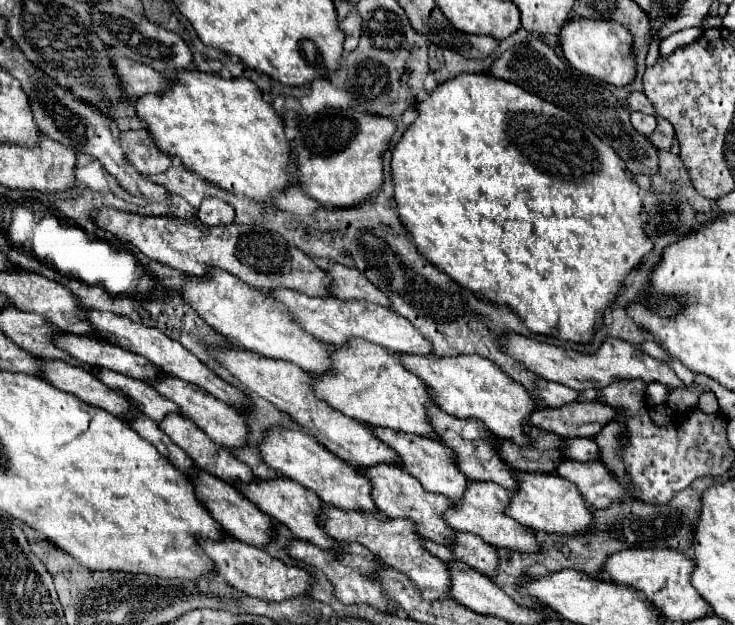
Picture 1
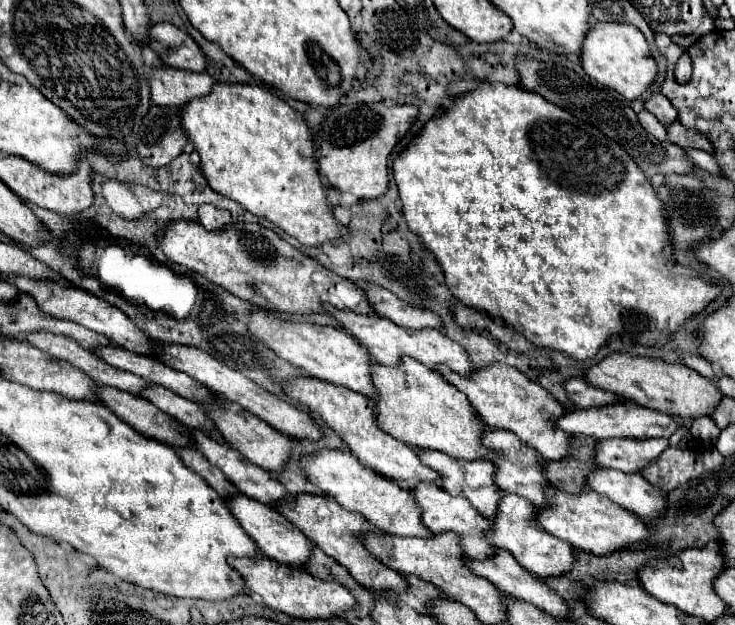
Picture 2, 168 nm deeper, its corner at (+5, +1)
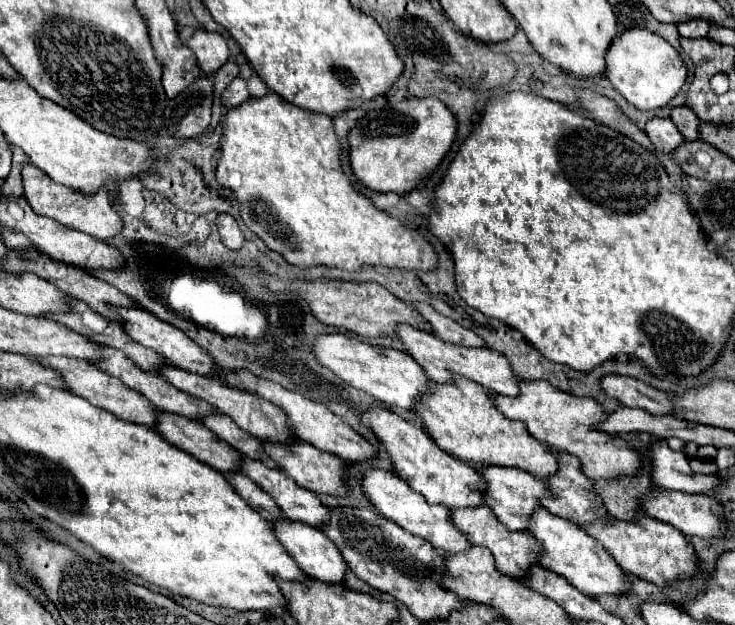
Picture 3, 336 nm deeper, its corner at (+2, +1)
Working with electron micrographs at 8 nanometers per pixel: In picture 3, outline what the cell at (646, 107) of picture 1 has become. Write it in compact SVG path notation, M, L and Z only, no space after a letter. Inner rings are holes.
M673 107L671 109L671 121L677 125L679 133L683 133L683 137L687 141L695 141L697 139L699 119L695 117L695 113L689 107Z

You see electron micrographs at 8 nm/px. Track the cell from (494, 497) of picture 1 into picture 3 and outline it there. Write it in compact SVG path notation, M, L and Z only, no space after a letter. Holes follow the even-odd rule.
M539 507L529 517L527 531L541 545L541 551L537 557L539 565L553 571L559 577L565 577L581 593L591 595L591 597L601 597L601 595L619 595L619 593L629 591L627 573L623 573L623 569L619 569L617 563L613 563L613 557L607 551L603 551L603 547L601 547L601 543L597 543L597 539L589 537L573 521L561 519L553 513L549 513L545 507Z

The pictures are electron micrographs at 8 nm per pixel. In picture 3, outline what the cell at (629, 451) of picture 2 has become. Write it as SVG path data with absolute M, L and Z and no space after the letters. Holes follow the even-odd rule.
M667 441L649 443L647 453L651 479L663 489L675 489L685 493L711 493L713 487L719 483L719 479L713 475L691 473L689 459L683 453L673 451Z

